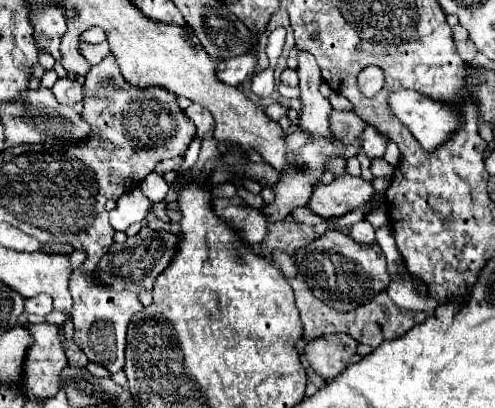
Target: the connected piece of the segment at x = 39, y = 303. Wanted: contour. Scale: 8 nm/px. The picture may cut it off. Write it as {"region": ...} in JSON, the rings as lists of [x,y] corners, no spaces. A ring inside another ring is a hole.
{"region":[[[40,293],[40,299],[28,299],[26,313],[34,315],[48,315],[52,311],[52,299],[46,293]]]}

